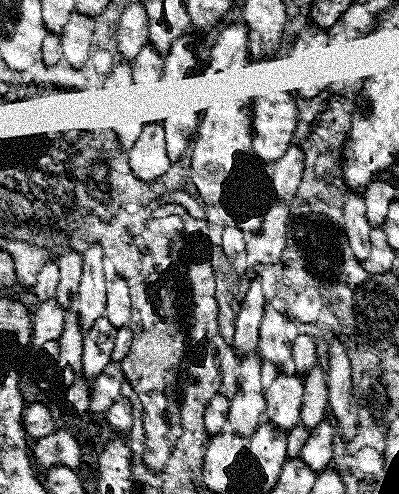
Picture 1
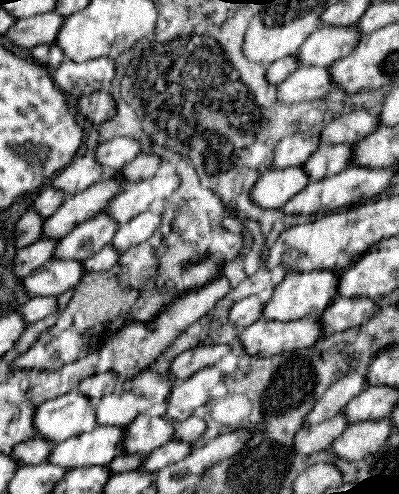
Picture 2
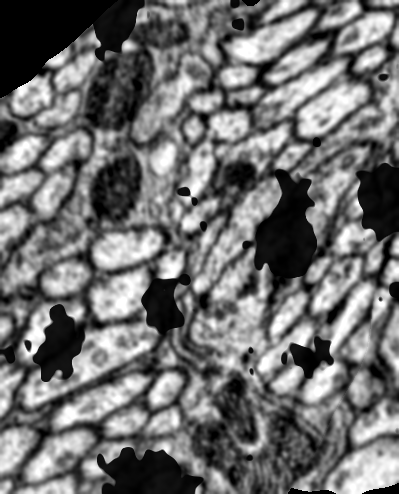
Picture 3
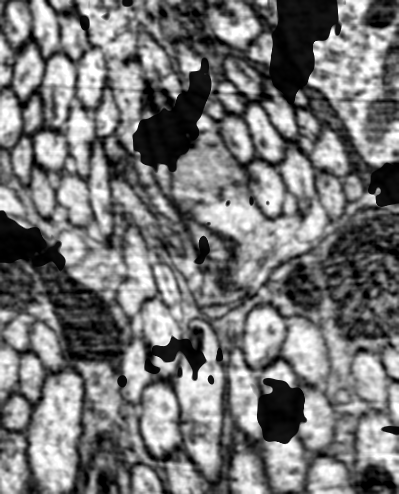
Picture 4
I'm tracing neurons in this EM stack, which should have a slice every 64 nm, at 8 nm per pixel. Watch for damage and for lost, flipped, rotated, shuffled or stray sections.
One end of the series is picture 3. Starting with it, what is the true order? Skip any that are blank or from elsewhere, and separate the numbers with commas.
3, 2, 1, 4

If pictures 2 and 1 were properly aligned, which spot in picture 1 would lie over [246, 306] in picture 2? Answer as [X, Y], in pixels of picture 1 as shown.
[232, 231]

